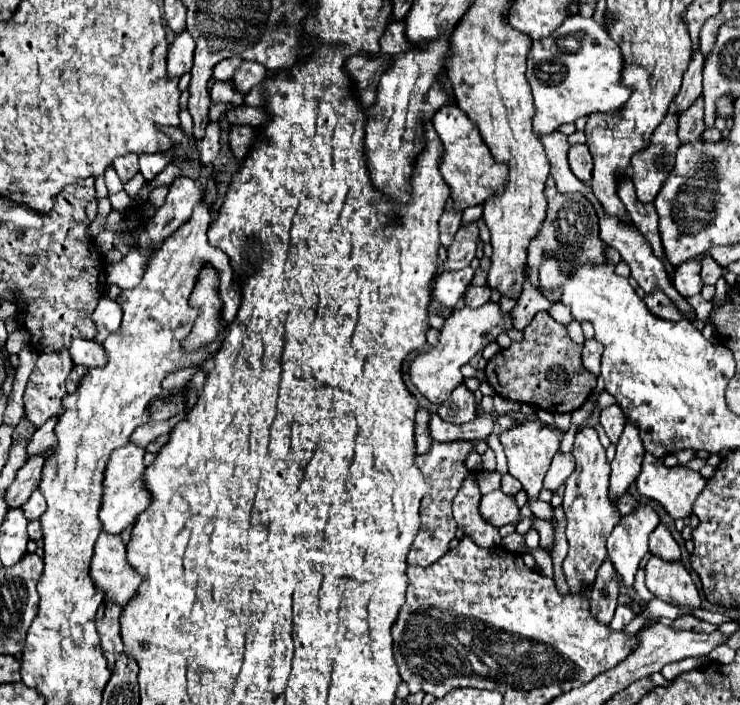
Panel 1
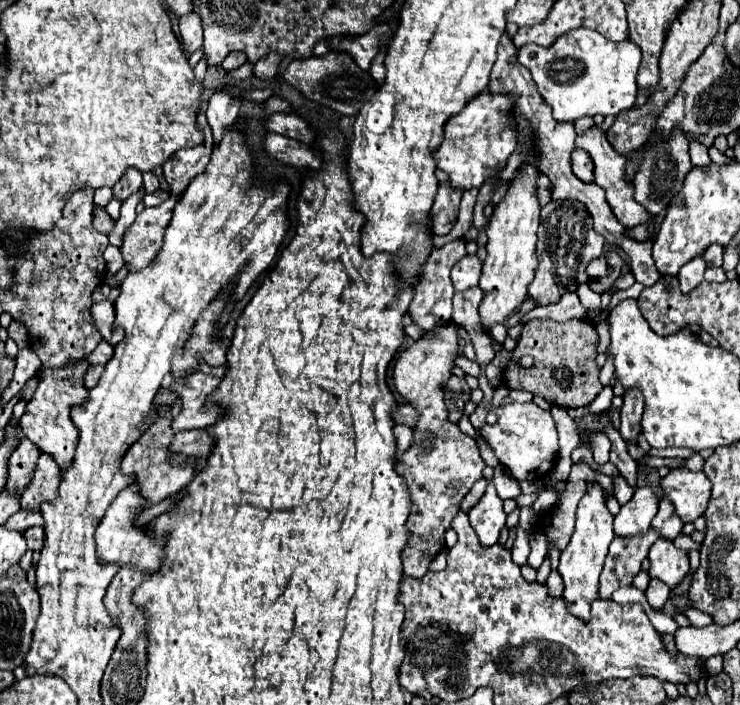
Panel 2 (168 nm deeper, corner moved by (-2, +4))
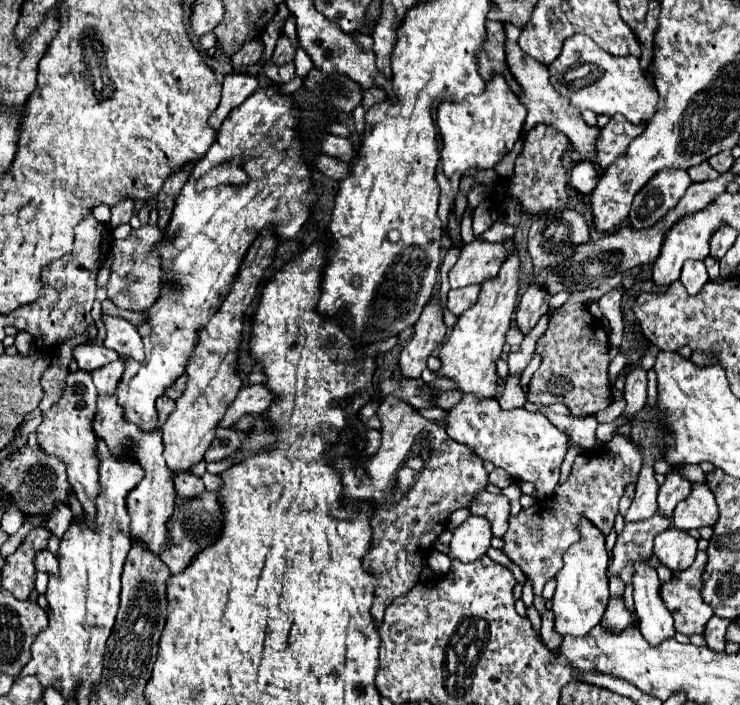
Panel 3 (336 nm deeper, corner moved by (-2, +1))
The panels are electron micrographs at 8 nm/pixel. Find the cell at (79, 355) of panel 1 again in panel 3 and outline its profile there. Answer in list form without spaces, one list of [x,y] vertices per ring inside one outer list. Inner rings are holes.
[[[80,344],[74,350],[74,358],[82,370],[92,372],[96,368],[102,368],[102,366],[118,360],[120,356],[102,344]]]

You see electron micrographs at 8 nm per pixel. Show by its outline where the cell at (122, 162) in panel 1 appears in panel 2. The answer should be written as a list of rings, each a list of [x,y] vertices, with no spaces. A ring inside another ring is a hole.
[[[128,169],[126,173],[124,173],[124,177],[112,187],[112,191],[114,191],[114,197],[118,199],[118,201],[126,201],[132,193],[136,193],[136,191],[140,191],[142,189],[142,173],[140,171],[136,171],[136,169]]]

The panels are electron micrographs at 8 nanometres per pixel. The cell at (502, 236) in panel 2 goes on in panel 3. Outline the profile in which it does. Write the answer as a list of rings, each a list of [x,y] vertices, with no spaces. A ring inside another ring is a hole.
[[[506,238],[502,246],[508,250],[508,258],[504,260],[500,272],[494,278],[488,278],[480,284],[478,302],[466,310],[454,330],[452,336],[444,342],[440,350],[442,368],[440,376],[452,378],[464,394],[474,392],[476,396],[488,398],[496,394],[496,360],[502,354],[502,346],[506,342],[506,332],[510,330],[512,314],[518,304],[518,288],[520,288],[520,250],[514,238]]]

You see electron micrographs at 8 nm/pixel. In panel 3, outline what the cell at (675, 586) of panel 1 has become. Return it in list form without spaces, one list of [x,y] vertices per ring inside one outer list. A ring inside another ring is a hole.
[[[668,528],[664,534],[654,538],[654,554],[674,574],[686,570],[694,562],[696,550],[696,540],[676,528]]]

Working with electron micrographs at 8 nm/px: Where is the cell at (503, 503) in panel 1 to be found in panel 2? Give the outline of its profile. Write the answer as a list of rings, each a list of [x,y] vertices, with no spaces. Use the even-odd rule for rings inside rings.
[[[488,475],[486,493],[482,495],[480,503],[468,511],[468,519],[482,547],[492,547],[498,543],[500,529],[506,523],[506,513],[502,511],[502,499],[496,495],[490,475]]]

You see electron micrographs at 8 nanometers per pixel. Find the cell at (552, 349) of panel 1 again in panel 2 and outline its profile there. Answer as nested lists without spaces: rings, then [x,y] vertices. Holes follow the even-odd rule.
[[[532,319],[522,327],[522,335],[520,335],[518,345],[514,349],[514,359],[504,369],[504,383],[510,389],[526,389],[532,395],[542,395],[550,405],[556,405],[556,407],[564,407],[564,409],[586,407],[602,391],[602,383],[598,379],[600,365],[596,363],[596,355],[598,355],[596,345],[598,345],[596,325],[590,323],[588,319],[574,319],[574,321],[568,321],[568,323],[556,323],[556,321],[550,321],[550,319]],[[522,355],[532,355],[534,367],[530,367],[530,369],[518,367],[516,359],[522,357]]]

